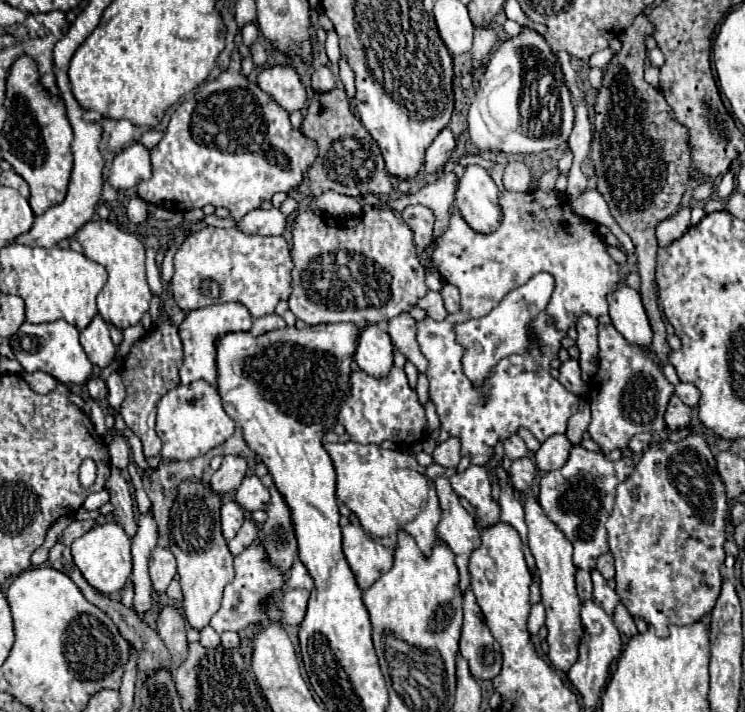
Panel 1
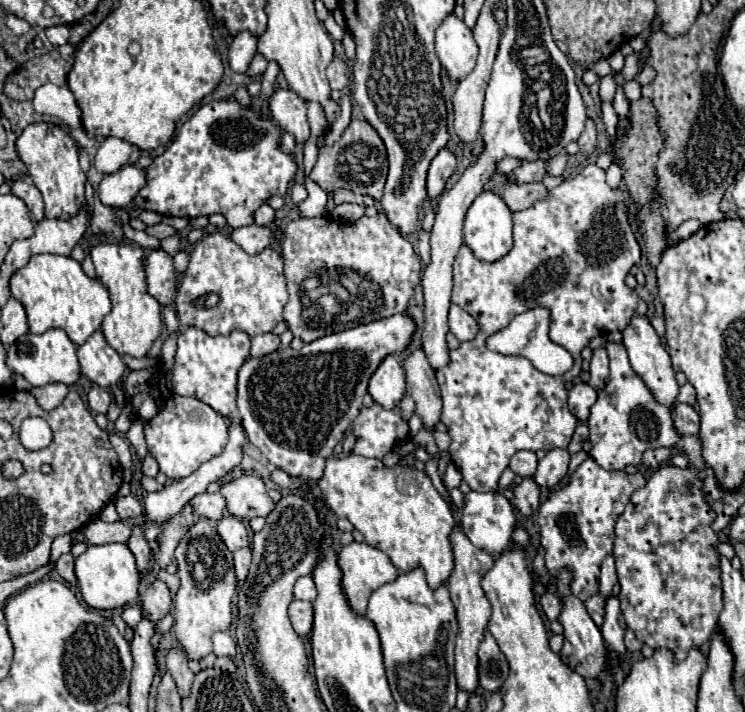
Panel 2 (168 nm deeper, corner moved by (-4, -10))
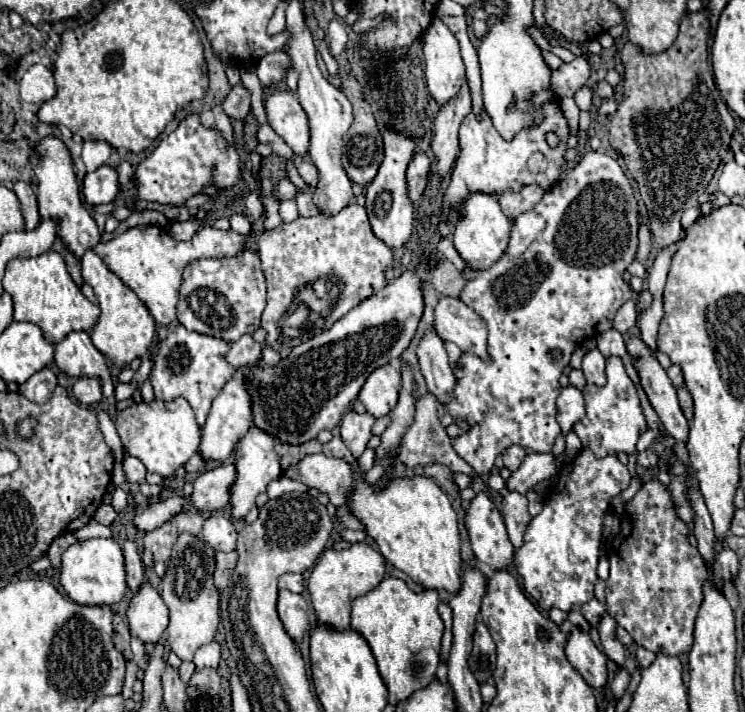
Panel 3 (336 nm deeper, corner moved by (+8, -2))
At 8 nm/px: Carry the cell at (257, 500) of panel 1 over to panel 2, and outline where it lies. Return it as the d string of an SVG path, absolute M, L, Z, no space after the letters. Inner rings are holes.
M240 476L238 480L222 484L220 492L228 502L228 512L240 520L250 520L254 516L266 518L274 508L260 476Z

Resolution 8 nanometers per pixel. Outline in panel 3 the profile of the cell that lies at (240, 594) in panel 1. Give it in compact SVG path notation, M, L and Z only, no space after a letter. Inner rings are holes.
M210 642L210 644L202 646L202 648L198 648L198 652L196 652L192 662L196 664L196 670L198 668L214 668L216 670L218 662L220 662L220 644Z

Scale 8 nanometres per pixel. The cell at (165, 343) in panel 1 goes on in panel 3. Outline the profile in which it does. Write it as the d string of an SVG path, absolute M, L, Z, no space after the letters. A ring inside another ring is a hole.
M124 458L124 474L126 474L126 480L132 484L132 482L144 482L144 476L146 476L146 468L144 464L138 460L138 458Z

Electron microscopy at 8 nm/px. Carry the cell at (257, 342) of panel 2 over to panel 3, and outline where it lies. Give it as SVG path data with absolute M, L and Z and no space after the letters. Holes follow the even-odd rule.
M250 334L242 336L238 342L230 344L230 350L226 354L226 360L234 366L234 368L242 368L248 364L254 364L260 360L262 354L262 344L254 342Z

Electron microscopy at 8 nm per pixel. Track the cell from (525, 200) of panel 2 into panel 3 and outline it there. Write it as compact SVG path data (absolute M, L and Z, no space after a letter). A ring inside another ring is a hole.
M526 186L526 188L522 188L520 192L510 192L510 190L506 190L504 194L498 196L498 202L500 202L502 212L504 212L510 220L514 220L514 218L518 218L520 214L532 210L532 206L534 206L536 202L540 202L542 196L544 196L544 190L542 190L542 188L538 188L538 186Z

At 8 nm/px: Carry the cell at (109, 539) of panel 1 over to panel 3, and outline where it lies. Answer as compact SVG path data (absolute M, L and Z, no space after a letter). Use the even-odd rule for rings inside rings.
M96 538L72 544L62 554L60 568L60 586L68 598L82 606L104 606L116 604L126 594L126 574L124 574L124 556L122 548L114 538Z

